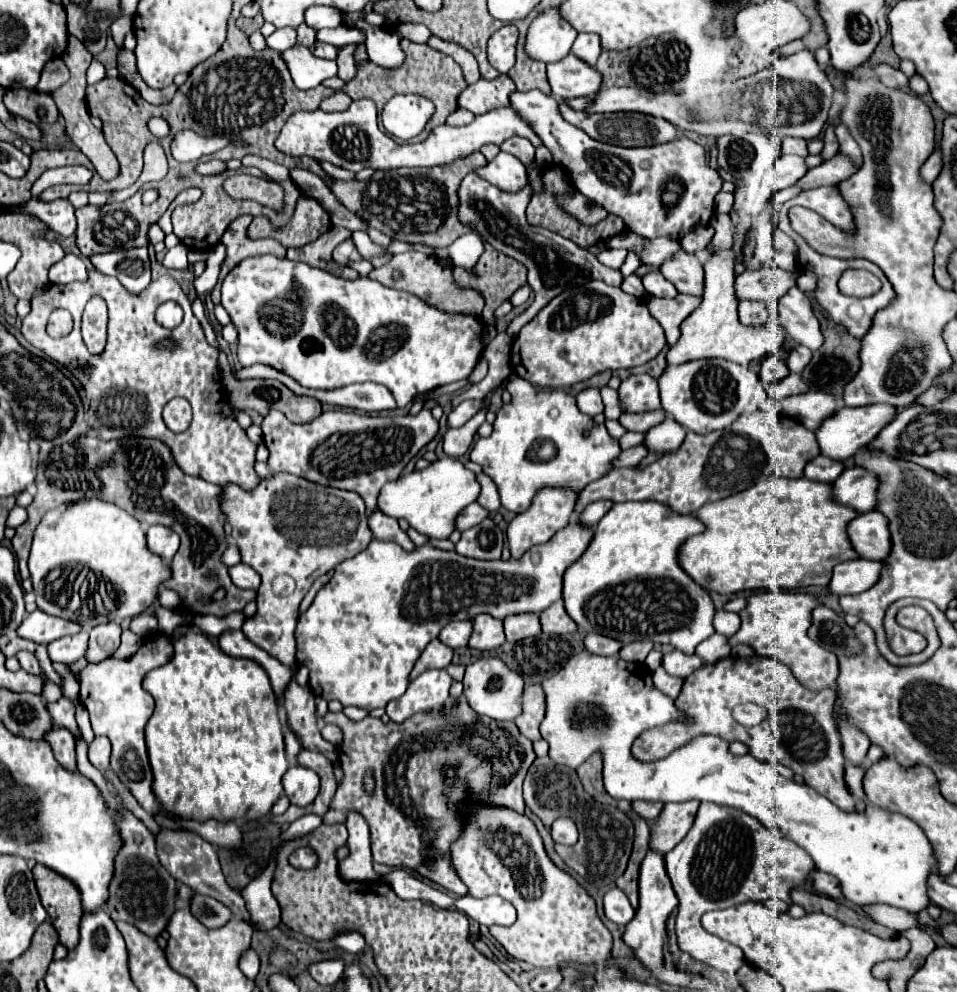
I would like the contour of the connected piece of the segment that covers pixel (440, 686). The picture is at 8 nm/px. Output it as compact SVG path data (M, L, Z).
M432 669L416 677L400 699L386 705L386 713L392 721L402 723L414 713L438 709L448 699L452 677L444 669Z

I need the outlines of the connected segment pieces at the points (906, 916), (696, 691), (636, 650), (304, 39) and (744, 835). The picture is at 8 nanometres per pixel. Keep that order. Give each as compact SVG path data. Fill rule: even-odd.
M862 905L860 909L868 917L872 917L876 923L882 923L882 925L890 927L896 933L906 931L906 927L922 927L916 913L910 913L910 911L900 909L900 907L892 907L892 905Z
M754 655L750 659L728 657L728 659L722 659L714 665L700 667L700 671L694 671L692 675L688 675L688 679L684 679L684 687L680 691L680 697L674 703L680 711L684 711L684 715L688 717L690 723L676 721L676 723L666 723L666 725L660 725L656 729L644 731L634 741L634 755L638 755L640 761L662 759L662 757L670 755L674 749L678 749L680 745L688 743L692 737L702 735L702 733L712 733L712 735L718 735L730 743L732 741L746 743L750 747L750 755L756 755L756 759L760 759L760 761L768 761L768 763L780 761L786 767L790 763L796 773L802 773L806 785L810 785L820 795L830 799L842 811L854 811L854 797L850 795L850 791L844 783L844 755L842 755L840 735L838 735L838 729L836 729L836 723L832 717L834 691L830 691L830 689L810 691L794 679L792 671L784 663L770 659L770 657ZM740 703L756 703L760 707L764 707L767 711L766 721L762 725L756 725L756 727L744 727L744 725L736 723L732 719L732 709Z
M634 641L634 643L628 643L620 649L620 657L624 661L636 661L636 663L642 663L646 659L646 655L652 651L652 643L650 641Z
M302 23L298 27L298 43L304 43L306 47L312 47L316 43L316 29L312 29L306 23Z
M702 801L688 835L666 853L666 871L680 901L676 915L680 949L714 969L734 975L744 965L742 949L704 931L700 917L706 911L732 907L732 899L742 899L744 903L776 897L790 903L792 887L802 885L812 869L814 863L808 853L780 835L780 831L764 827L758 819L752 819L738 809Z

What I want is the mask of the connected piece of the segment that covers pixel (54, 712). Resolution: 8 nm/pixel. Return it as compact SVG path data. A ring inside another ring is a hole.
M62 697L62 699L56 701L56 703L48 703L48 713L52 715L52 721L54 721L54 723L64 725L66 729L70 729L74 737L80 733L80 731L78 731L78 725L76 725L76 719L74 719L76 701L72 701L72 699L68 699L68 697Z

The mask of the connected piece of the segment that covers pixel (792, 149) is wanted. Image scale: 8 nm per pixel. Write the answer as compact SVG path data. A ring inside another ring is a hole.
M784 137L784 139L782 139L782 153L792 153L792 155L806 157L806 155L808 155L806 141L794 139L794 137Z

